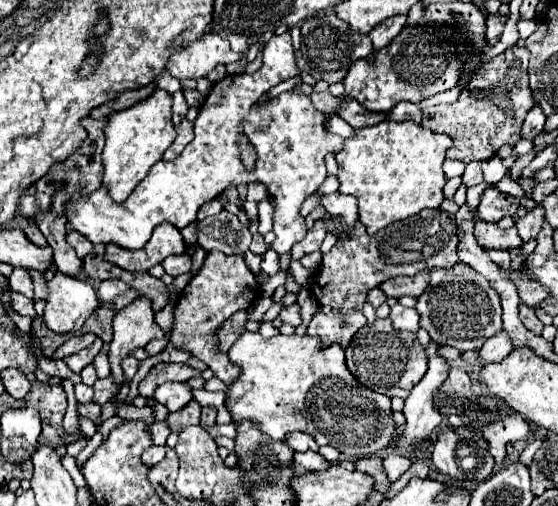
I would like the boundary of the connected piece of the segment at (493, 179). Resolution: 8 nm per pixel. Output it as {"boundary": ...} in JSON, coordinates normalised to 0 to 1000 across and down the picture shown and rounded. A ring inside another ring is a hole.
{"boundary":[[[882,308],[875,316],[864,316],[860,324],[864,324],[867,360],[875,360],[875,364],[896,360],[907,348],[907,340],[910,340],[910,332],[903,328],[903,316],[896,308]]]}

